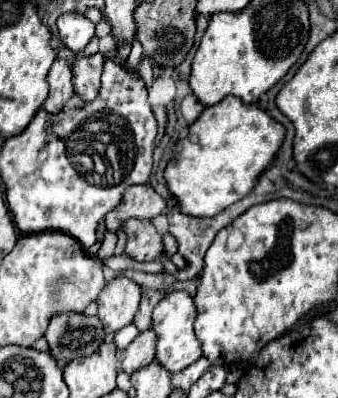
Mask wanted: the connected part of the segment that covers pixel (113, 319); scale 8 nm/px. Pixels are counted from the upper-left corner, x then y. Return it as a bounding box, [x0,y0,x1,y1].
[96,277,140,335]

